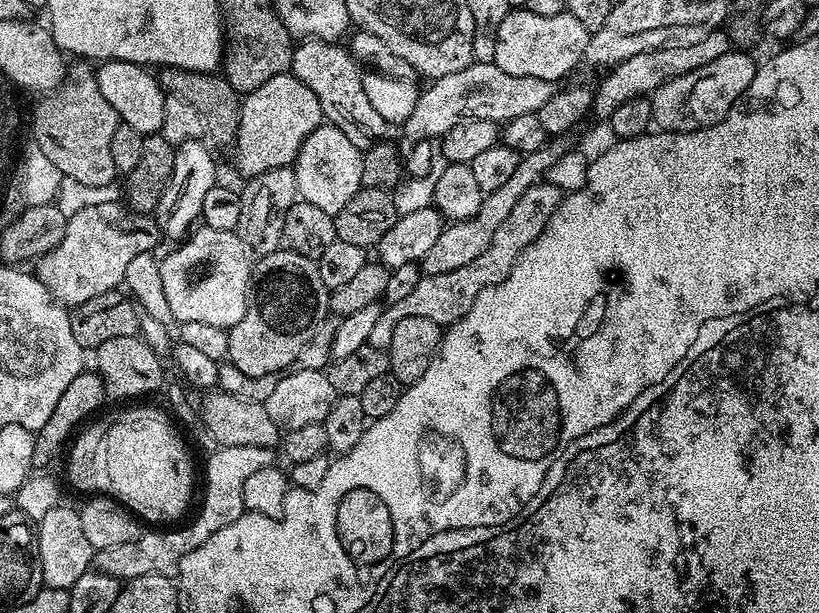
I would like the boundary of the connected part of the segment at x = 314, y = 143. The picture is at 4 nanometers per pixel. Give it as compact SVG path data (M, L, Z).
M327 122L320 125L302 142L294 161L299 199L310 202L310 206L318 206L318 210L326 210L326 214L336 216L350 198L362 187L362 158L364 152L342 130L338 130Z

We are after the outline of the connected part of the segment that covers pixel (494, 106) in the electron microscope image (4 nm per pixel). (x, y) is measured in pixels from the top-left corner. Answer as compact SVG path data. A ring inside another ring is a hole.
M474 62L465 70L444 75L428 87L428 90L421 91L417 106L414 106L413 113L405 122L408 136L404 136L404 140L408 140L408 144L444 136L455 124L466 119L503 124L519 115L538 114L556 91L553 81L509 74L494 62Z

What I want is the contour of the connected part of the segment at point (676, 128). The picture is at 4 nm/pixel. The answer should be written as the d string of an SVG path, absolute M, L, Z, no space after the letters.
M729 50L718 58L716 63L698 66L698 70L690 70L690 74L682 74L678 78L670 78L652 93L652 124L661 132L693 132L699 128L709 128L725 120L728 113L737 107L736 99L747 93L750 82L754 82L757 61L752 61L744 50Z

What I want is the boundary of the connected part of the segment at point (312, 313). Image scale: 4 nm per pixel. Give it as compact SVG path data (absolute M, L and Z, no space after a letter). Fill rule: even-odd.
M279 250L257 259L252 264L252 287L246 314L242 314L242 322L228 329L227 363L250 376L268 376L291 369L302 348L313 337L314 326L329 315L329 295L330 290L322 282L322 274L318 274L318 263L313 257Z

